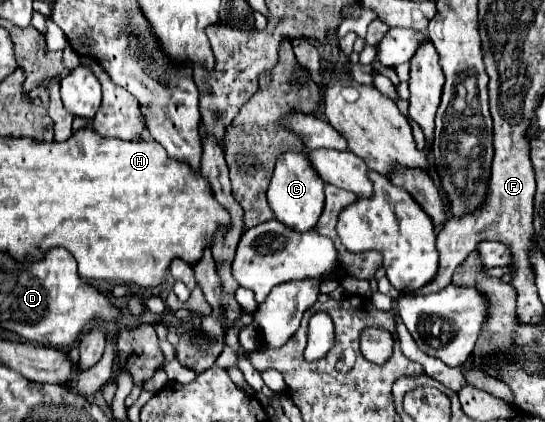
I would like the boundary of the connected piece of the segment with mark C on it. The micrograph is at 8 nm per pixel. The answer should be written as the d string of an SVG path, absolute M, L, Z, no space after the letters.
M286 151L276 161L274 177L268 189L268 203L276 215L278 221L296 227L296 231L308 231L318 223L318 217L324 209L324 181L316 171L312 171L312 163L308 163L308 155Z

